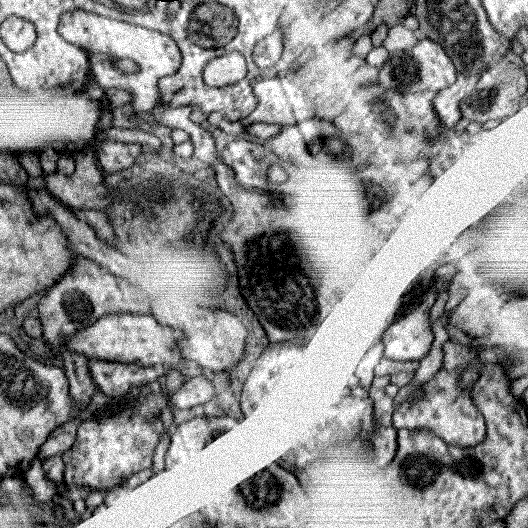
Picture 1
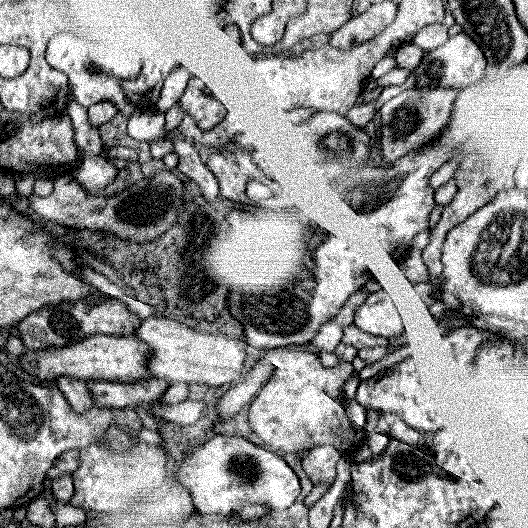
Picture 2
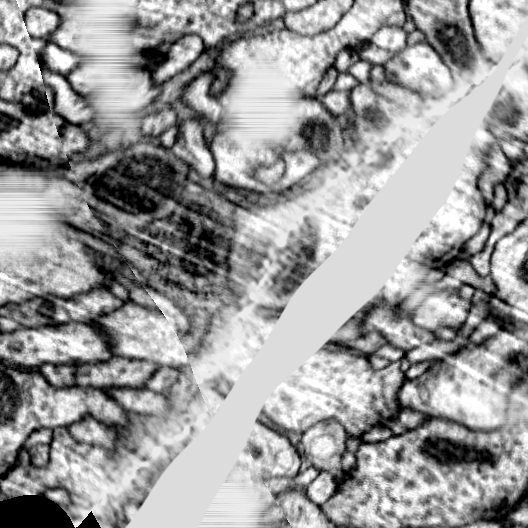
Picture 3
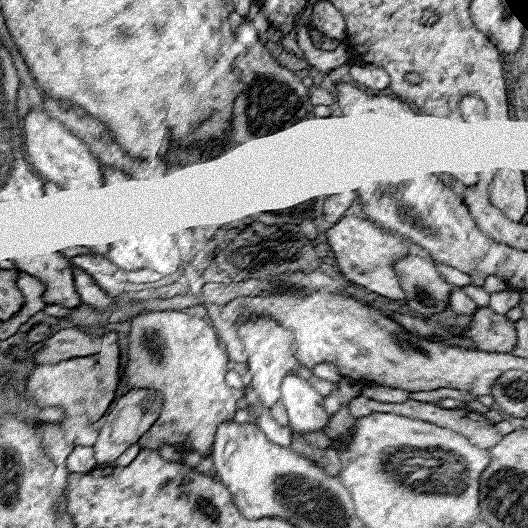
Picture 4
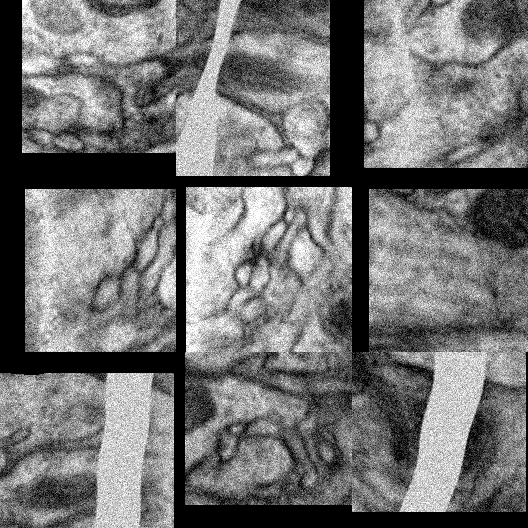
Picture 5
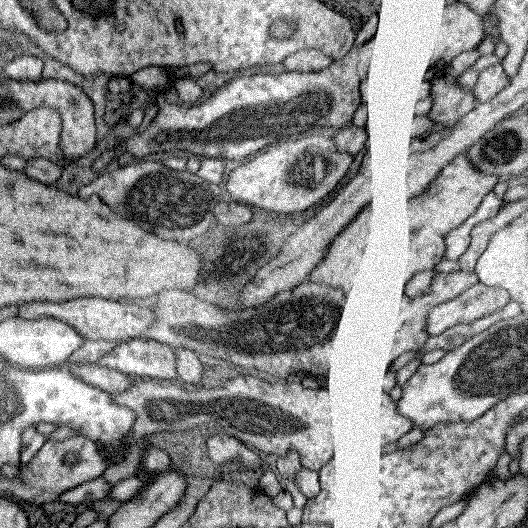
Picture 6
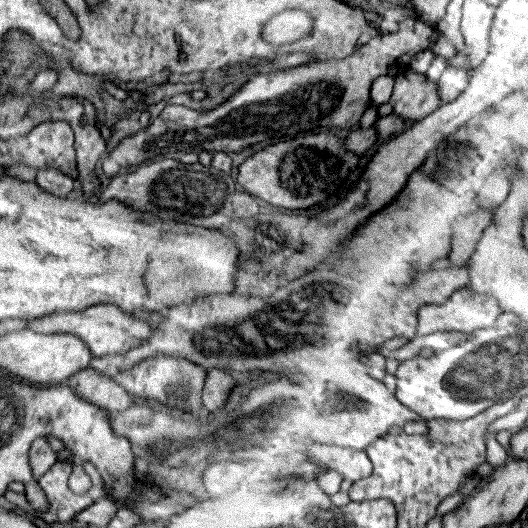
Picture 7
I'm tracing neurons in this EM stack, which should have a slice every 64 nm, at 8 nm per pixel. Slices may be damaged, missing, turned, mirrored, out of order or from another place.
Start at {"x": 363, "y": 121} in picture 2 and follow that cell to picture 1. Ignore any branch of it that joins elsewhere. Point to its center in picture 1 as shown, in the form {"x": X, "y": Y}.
{"x": 348, "y": 122}

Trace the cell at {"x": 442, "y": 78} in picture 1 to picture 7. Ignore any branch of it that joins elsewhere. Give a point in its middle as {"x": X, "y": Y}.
{"x": 454, "y": 82}

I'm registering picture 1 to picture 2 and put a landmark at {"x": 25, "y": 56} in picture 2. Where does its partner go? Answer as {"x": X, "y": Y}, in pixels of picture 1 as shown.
{"x": 32, "y": 28}

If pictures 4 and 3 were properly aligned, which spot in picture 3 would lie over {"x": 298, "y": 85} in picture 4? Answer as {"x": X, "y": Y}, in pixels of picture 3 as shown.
{"x": 130, "y": 144}

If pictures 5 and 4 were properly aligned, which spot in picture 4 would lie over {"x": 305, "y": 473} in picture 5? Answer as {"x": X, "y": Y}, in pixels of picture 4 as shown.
{"x": 5, "y": 328}

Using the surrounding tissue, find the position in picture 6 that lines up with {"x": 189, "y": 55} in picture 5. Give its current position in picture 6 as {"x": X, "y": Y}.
{"x": 204, "y": 399}

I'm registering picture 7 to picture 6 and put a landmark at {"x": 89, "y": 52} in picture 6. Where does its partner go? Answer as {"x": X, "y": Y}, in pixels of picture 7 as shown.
{"x": 98, "y": 64}

